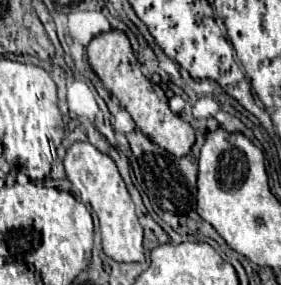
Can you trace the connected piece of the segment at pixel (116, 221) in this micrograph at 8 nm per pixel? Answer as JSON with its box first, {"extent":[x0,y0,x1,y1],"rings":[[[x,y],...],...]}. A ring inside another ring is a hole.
{"extent":[63,142,145,262],"rings":[[[77,142],[67,150],[63,164],[65,164],[65,172],[71,172],[69,174],[71,180],[77,178],[87,190],[87,200],[101,224],[103,252],[117,262],[145,262],[143,228],[139,224],[139,218],[135,214],[135,204],[125,188],[123,178],[119,176],[115,162],[107,154],[101,154],[89,142]]]}

